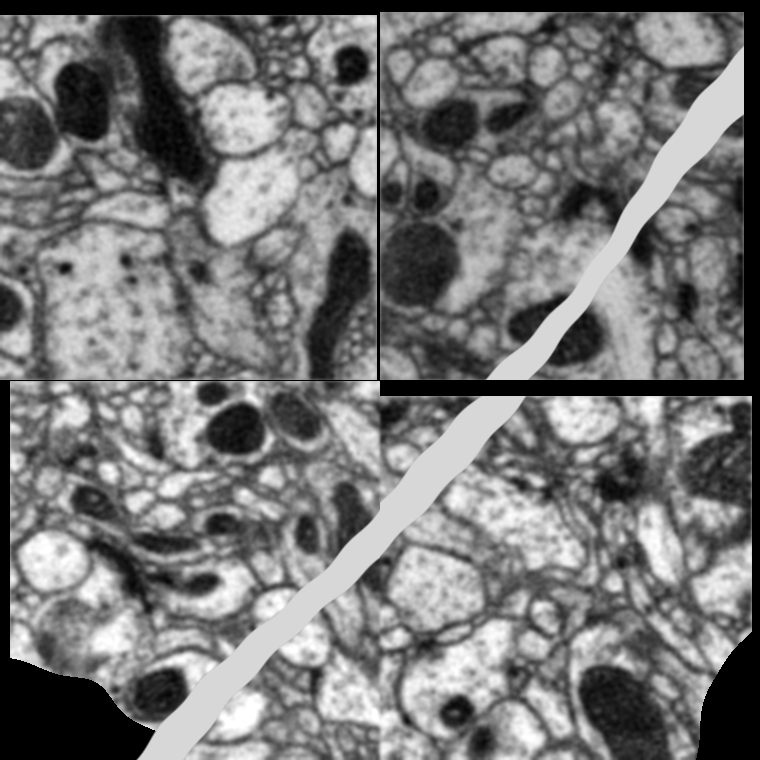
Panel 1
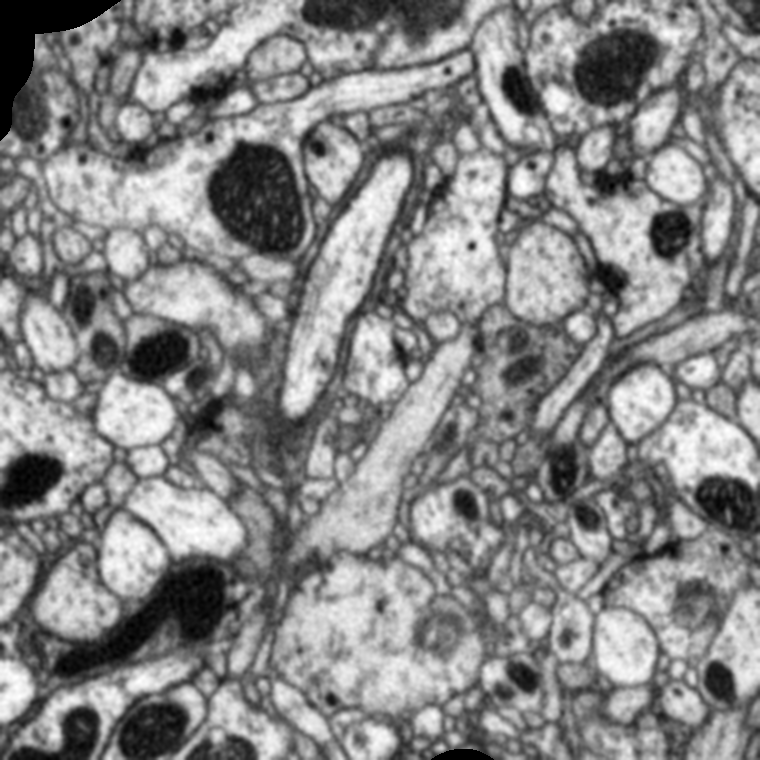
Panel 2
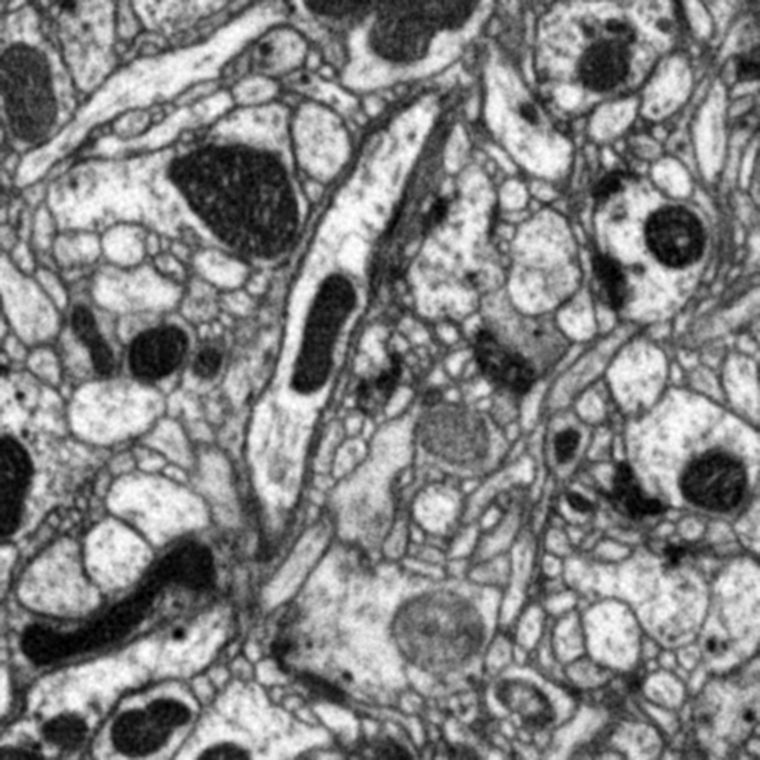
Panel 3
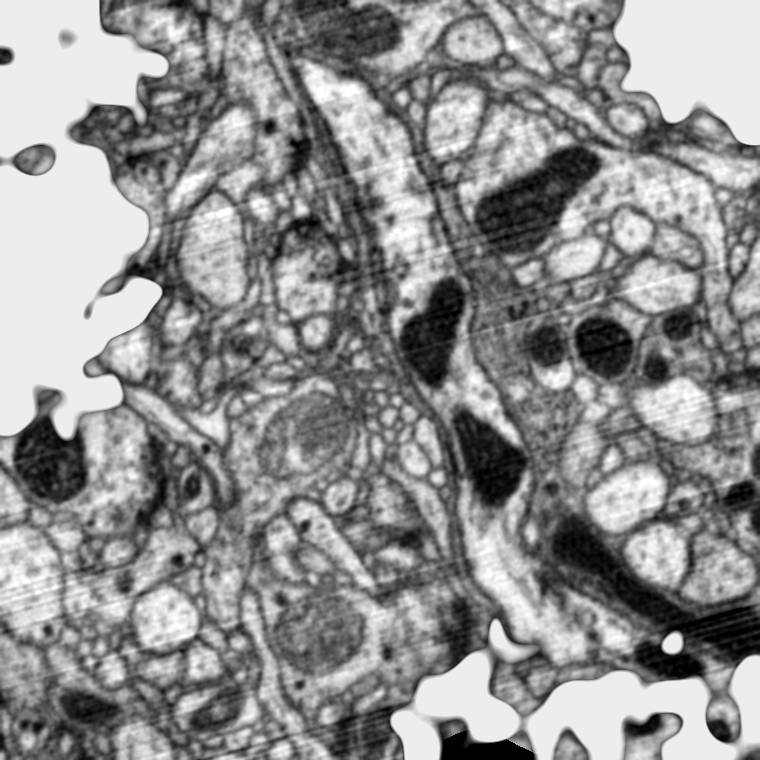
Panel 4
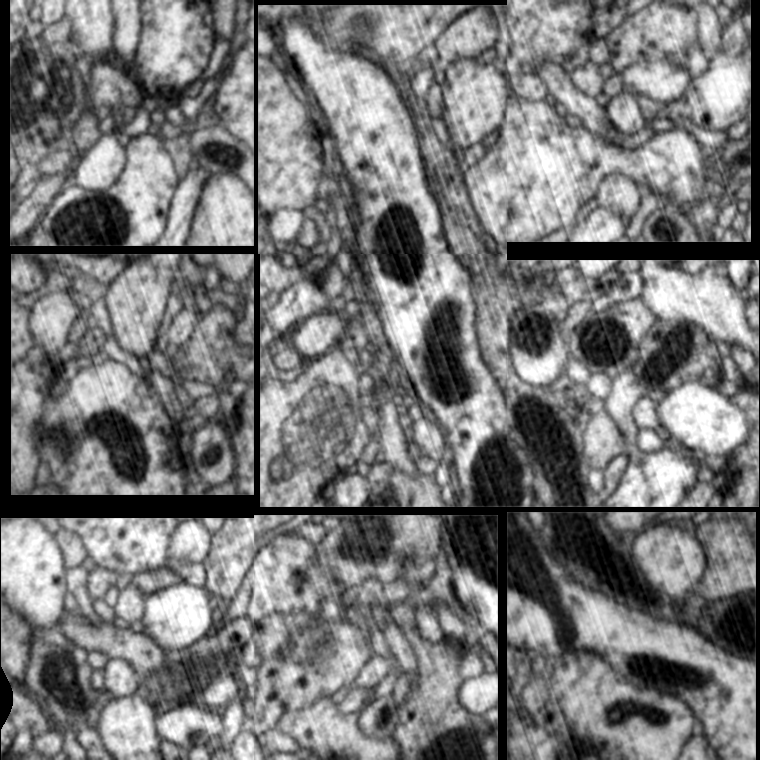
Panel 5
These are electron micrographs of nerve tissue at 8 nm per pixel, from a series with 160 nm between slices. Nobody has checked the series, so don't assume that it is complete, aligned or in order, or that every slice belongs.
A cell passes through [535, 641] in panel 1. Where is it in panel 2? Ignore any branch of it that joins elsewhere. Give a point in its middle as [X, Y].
[596, 147]

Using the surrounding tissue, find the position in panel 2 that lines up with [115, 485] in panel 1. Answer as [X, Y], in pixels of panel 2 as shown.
[548, 613]

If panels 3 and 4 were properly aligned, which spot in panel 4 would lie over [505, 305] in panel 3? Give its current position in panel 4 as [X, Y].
[254, 305]

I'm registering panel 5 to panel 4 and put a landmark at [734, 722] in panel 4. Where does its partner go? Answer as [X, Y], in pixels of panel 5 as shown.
[729, 727]

